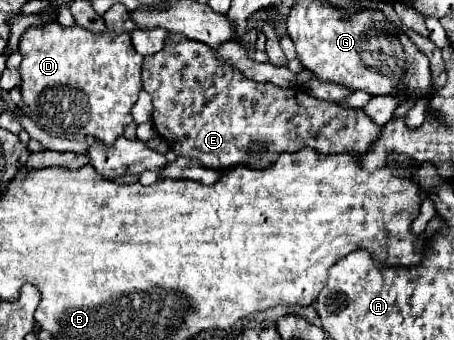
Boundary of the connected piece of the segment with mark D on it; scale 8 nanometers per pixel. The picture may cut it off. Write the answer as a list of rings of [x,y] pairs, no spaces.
[[[58,21],[42,27],[30,27],[20,39],[20,91],[30,113],[40,117],[34,119],[38,127],[52,135],[86,135],[98,137],[100,141],[114,141],[120,137],[124,127],[132,123],[132,105],[138,101],[142,89],[142,55],[136,53],[130,33],[92,33],[80,25],[64,27]]]

